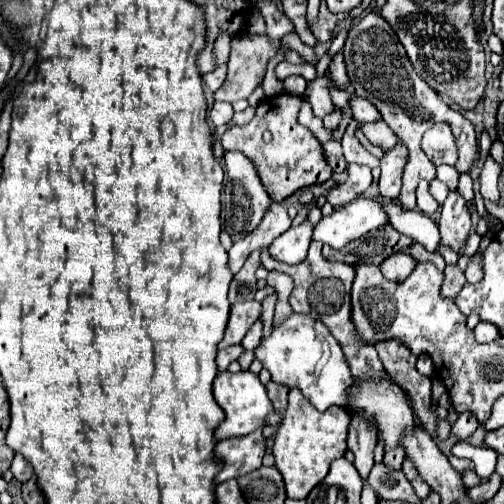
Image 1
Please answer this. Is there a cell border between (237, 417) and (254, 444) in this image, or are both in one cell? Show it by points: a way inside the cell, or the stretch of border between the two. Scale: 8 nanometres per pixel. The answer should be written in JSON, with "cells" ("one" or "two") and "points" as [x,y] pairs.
{"cells":"two","points":[[217,443],[220,443],[222,440],[227,439],[239,439],[239,437],[247,436],[248,434],[250,434],[250,432],[261,430]]}

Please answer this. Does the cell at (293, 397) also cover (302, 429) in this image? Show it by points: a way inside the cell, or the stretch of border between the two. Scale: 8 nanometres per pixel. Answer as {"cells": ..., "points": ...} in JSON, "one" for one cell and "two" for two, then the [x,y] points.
{"cells":"one","points":[[297,415]]}

